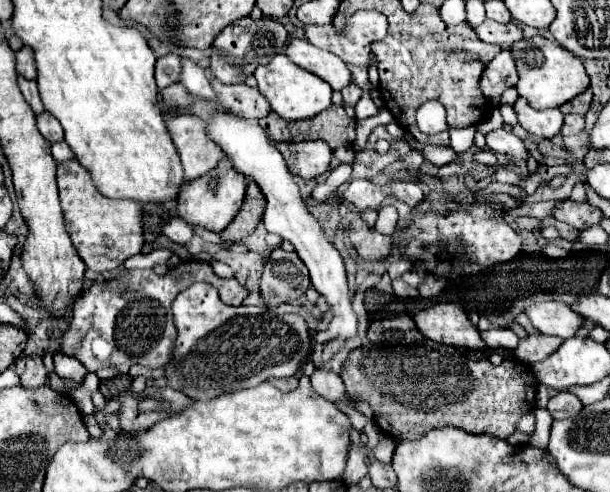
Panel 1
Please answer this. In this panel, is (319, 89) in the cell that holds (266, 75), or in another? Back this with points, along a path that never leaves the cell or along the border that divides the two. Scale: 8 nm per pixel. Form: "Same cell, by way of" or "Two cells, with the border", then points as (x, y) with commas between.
Same cell, by way of (293, 89)

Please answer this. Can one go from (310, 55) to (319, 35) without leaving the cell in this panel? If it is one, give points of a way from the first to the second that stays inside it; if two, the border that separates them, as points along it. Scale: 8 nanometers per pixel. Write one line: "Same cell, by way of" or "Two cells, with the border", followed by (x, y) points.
Two cells, with the border (302, 35), (311, 44), (317, 46), (317, 48), (322, 48), (336, 54), (343, 62), (348, 64)

